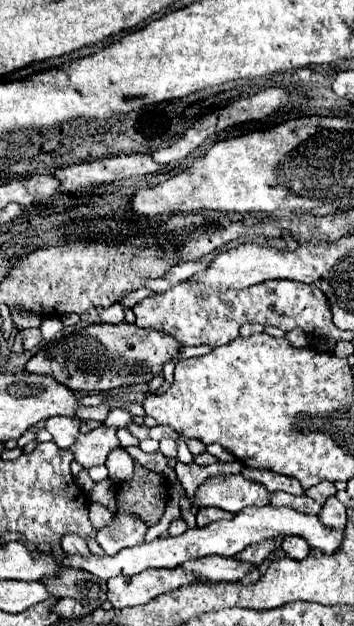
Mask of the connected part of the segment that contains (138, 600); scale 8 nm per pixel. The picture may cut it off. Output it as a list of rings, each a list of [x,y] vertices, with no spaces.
[[[182,568],[144,570],[144,574],[136,574],[132,578],[110,578],[108,600],[114,608],[132,608],[148,604],[152,598],[190,582],[192,572],[186,572]]]

